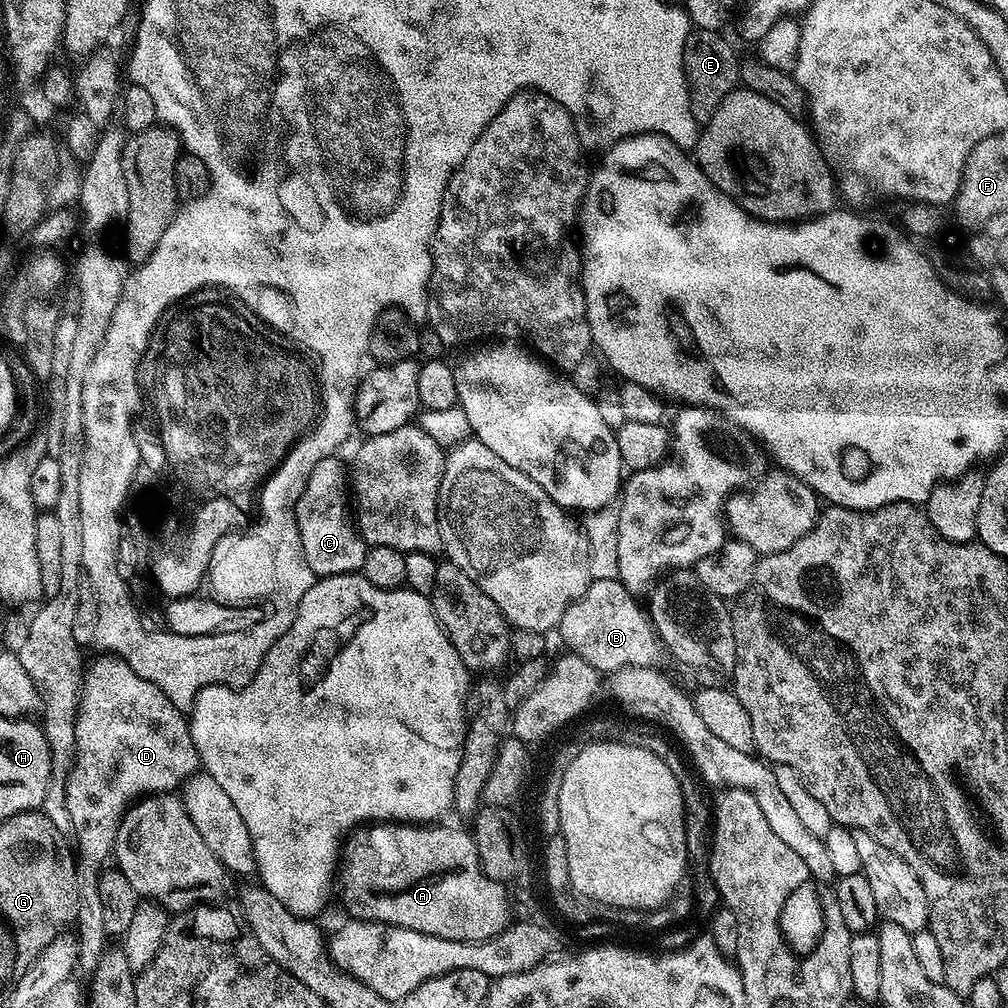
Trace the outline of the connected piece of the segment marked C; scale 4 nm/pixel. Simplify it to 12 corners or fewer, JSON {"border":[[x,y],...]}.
{"border":[[327,456],[296,504],[313,577],[346,576],[369,550],[350,472]]}

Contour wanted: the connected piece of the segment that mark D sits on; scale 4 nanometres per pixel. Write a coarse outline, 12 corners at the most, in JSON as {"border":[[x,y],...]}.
{"border":[[119,656],[82,672],[64,805],[78,872],[197,771],[185,713]]}

